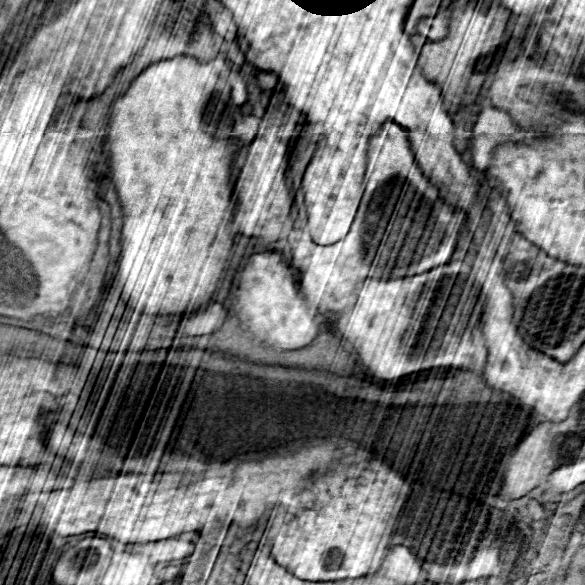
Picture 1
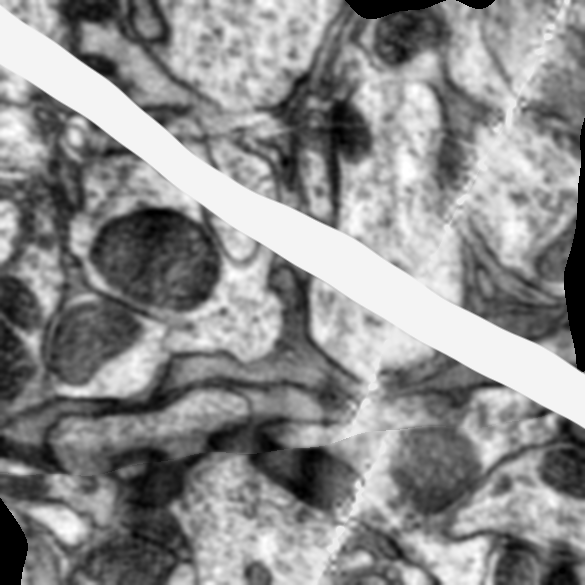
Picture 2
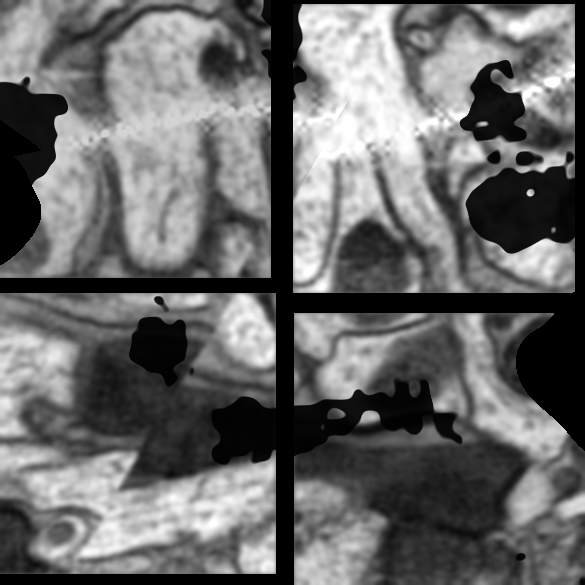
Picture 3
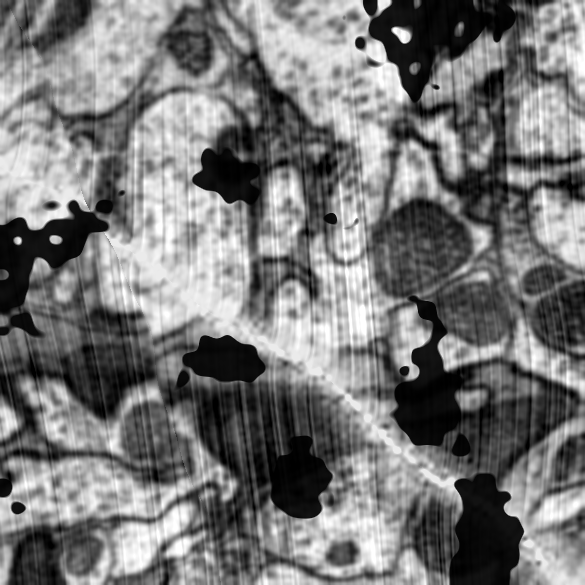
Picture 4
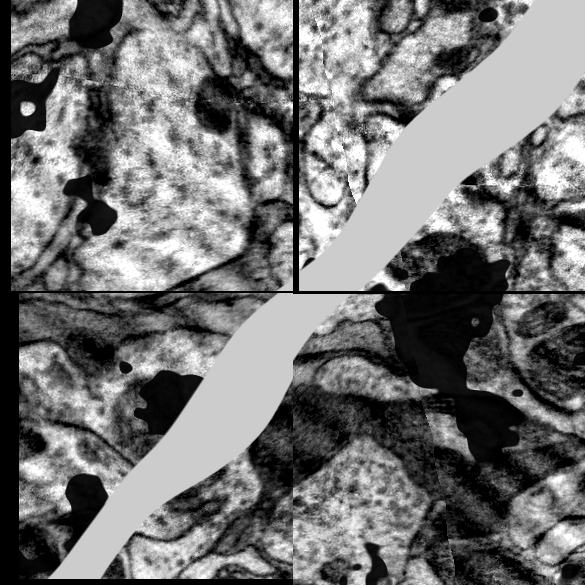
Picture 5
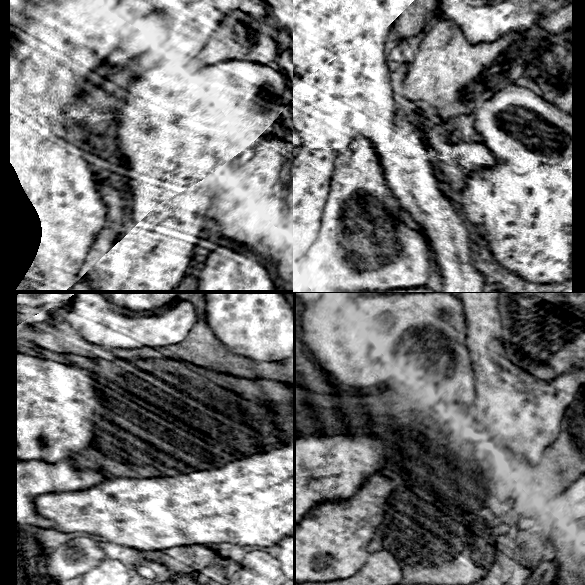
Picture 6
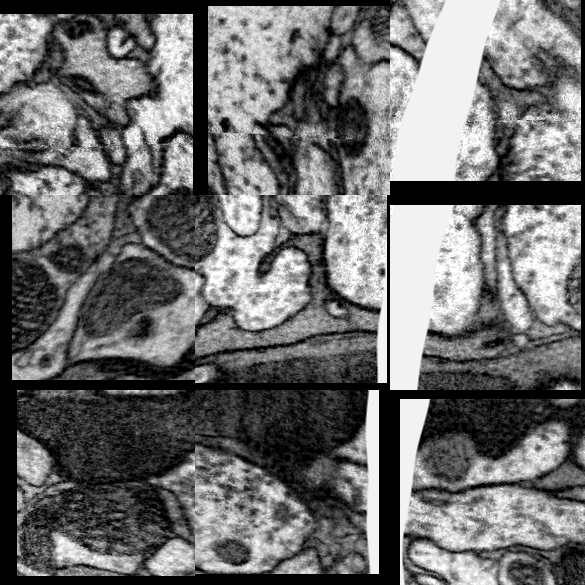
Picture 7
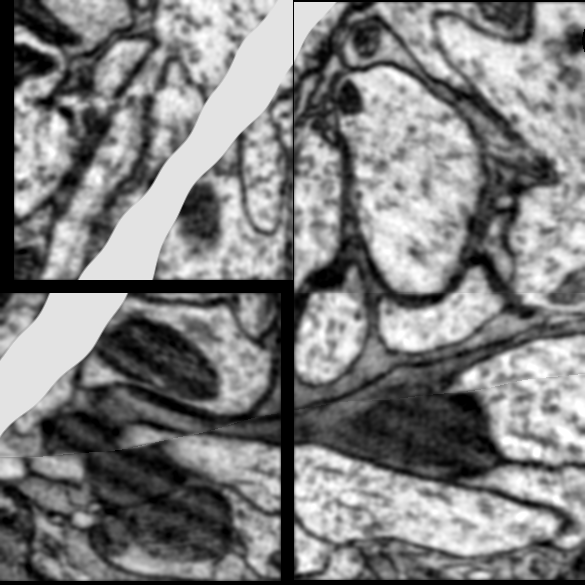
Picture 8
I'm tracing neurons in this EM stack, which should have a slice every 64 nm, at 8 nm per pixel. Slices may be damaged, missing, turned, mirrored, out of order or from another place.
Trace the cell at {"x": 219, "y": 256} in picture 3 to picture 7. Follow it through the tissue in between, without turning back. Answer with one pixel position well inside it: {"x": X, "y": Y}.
{"x": 192, "y": 215}

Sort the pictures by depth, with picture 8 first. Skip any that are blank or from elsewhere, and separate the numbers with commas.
8, 6, 3, 1, 7, 4, 5, 2

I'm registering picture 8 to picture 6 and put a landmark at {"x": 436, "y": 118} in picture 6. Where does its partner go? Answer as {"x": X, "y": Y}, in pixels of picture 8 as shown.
{"x": 99, "y": 59}

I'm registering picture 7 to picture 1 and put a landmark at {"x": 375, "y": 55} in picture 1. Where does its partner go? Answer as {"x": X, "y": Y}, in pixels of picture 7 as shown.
{"x": 183, "y": 64}

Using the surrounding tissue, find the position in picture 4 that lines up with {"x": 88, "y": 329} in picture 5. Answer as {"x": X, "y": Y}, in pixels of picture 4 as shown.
{"x": 90, "y": 351}

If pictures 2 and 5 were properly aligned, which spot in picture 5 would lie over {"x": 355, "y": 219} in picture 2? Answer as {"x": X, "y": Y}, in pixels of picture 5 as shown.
{"x": 227, "y": 200}

